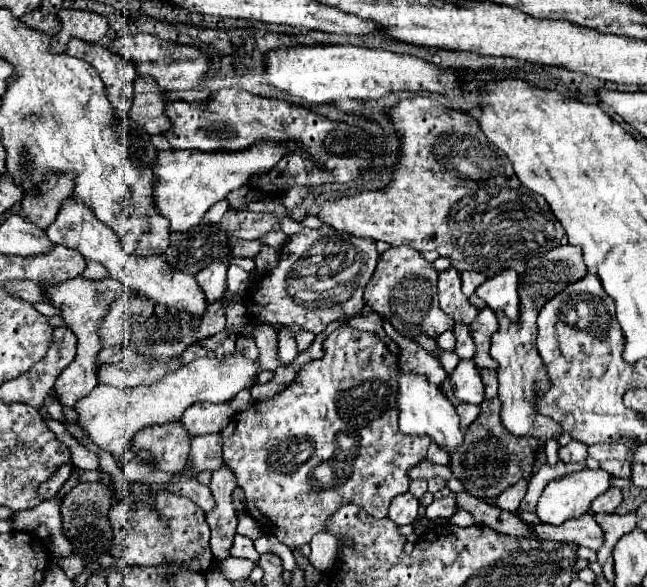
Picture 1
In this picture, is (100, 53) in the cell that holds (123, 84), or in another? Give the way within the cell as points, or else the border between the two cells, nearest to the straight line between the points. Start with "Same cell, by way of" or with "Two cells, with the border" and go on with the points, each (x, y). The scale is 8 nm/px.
Same cell, by way of (109, 70), (98, 62)

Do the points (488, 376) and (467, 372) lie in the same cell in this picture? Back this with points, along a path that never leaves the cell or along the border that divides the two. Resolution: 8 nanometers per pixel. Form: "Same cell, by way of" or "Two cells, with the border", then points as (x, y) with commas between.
Two cells, with the border (479, 369), (479, 377), (482, 379), (485, 388), (485, 399)

